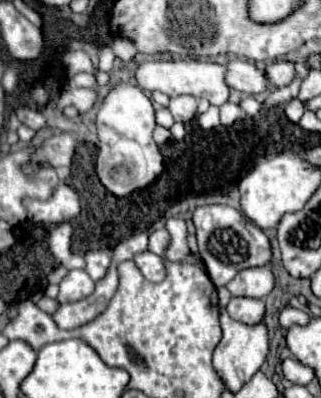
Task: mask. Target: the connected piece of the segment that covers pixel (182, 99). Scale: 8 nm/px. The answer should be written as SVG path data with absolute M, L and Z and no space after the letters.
M177 96L169 102L169 112L177 122L189 122L197 116L197 98L193 96Z

